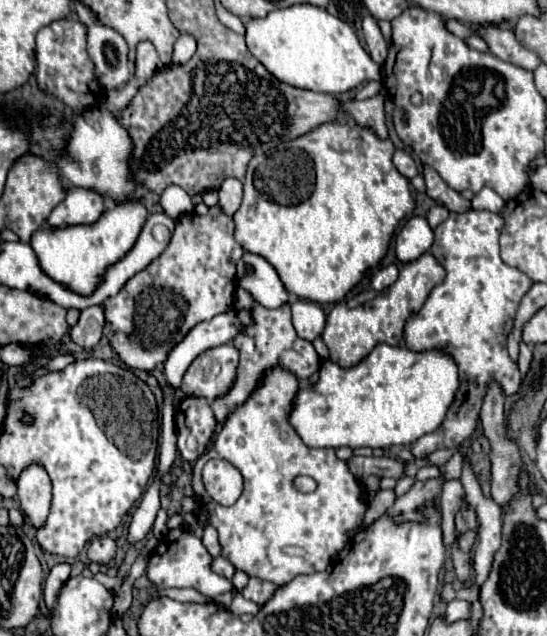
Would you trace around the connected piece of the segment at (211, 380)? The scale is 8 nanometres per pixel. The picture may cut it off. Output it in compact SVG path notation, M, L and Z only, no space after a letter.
M230 343L212 347L198 355L182 379L184 395L204 397L208 401L224 395L234 379L238 367L238 349Z

